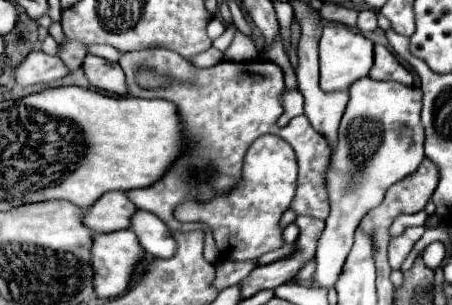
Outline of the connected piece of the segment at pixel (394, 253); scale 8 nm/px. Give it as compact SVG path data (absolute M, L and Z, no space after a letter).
M410 227L400 237L391 239L388 247L388 260L391 267L399 267L399 262L404 262L408 257L414 243L422 237L424 227Z

